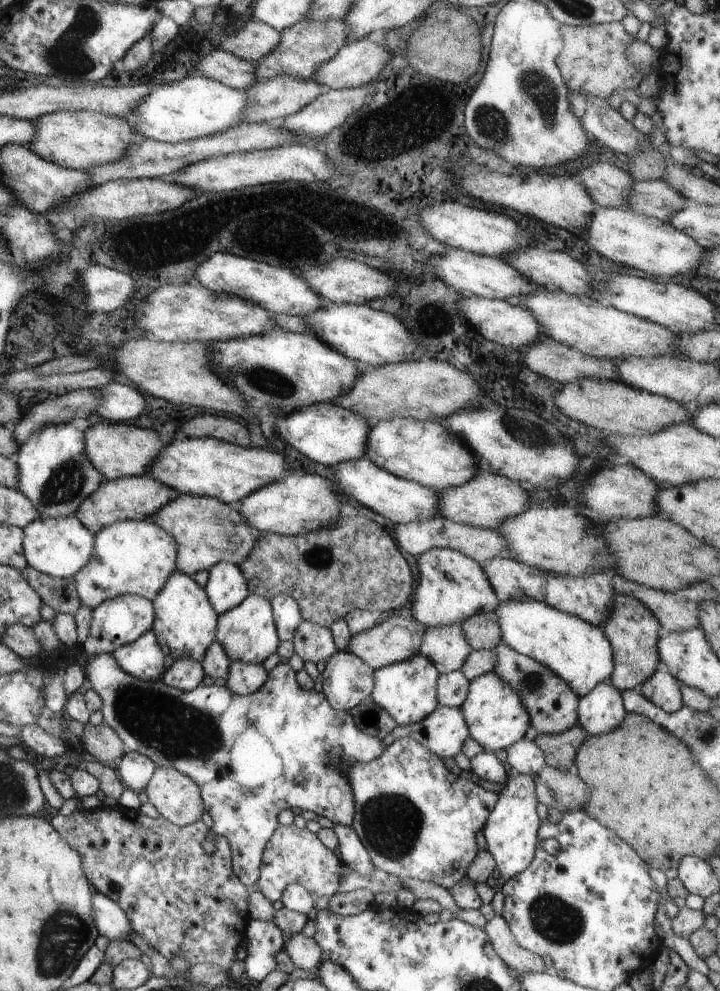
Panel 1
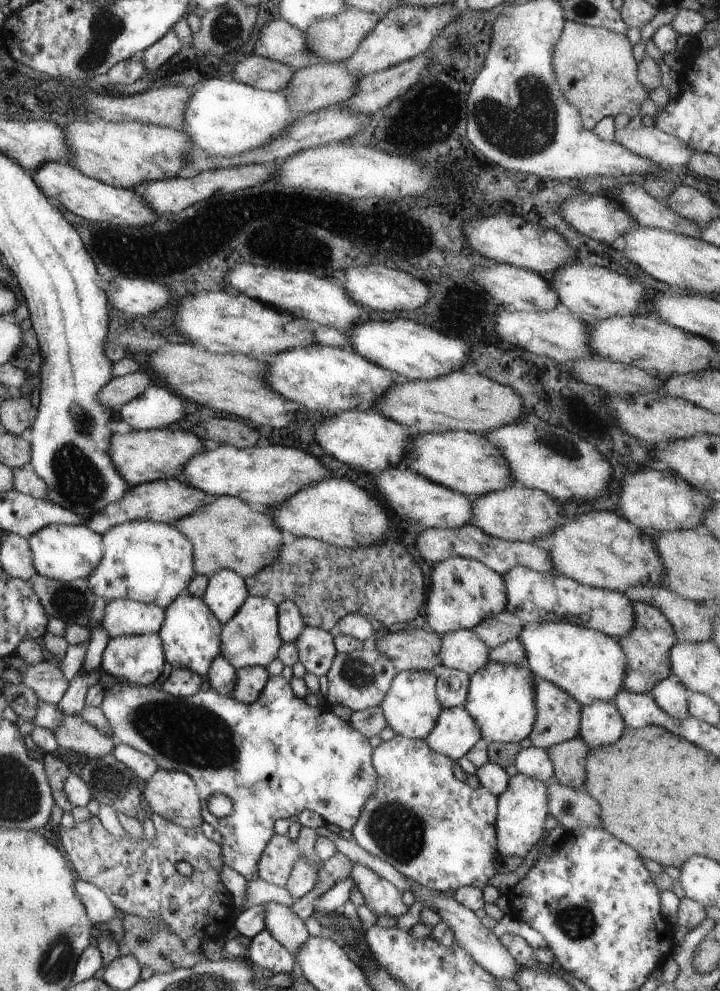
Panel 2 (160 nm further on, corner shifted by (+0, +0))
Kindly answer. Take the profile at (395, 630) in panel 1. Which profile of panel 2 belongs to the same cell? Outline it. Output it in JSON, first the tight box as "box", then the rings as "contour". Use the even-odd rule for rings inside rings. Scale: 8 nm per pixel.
{"box":[369,623,442,674],"contour":[[[418,623],[416,628],[409,631],[403,630],[398,633],[390,633],[377,639],[377,642],[369,643],[388,655],[398,671],[428,671],[438,674],[438,669],[442,667],[440,651],[442,636]]]}

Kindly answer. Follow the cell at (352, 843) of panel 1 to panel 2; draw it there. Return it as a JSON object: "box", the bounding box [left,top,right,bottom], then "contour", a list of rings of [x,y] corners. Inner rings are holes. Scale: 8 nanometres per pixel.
{"box":[351,861,410,919],"contour":[[[354,861],[351,863],[351,877],[363,894],[363,904],[368,906],[378,918],[382,914],[390,914],[398,919],[410,908],[403,903],[402,891],[393,883],[361,863]]]}

